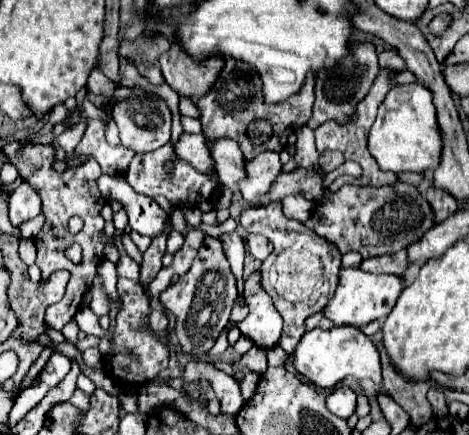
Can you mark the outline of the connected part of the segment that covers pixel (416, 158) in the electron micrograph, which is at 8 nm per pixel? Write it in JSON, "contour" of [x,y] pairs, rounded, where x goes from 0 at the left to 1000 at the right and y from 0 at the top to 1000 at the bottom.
{"contour":[[[898,189],[834,202],[787,303],[787,349],[817,395],[910,395],[940,372],[945,313],[932,290],[923,216]]]}

